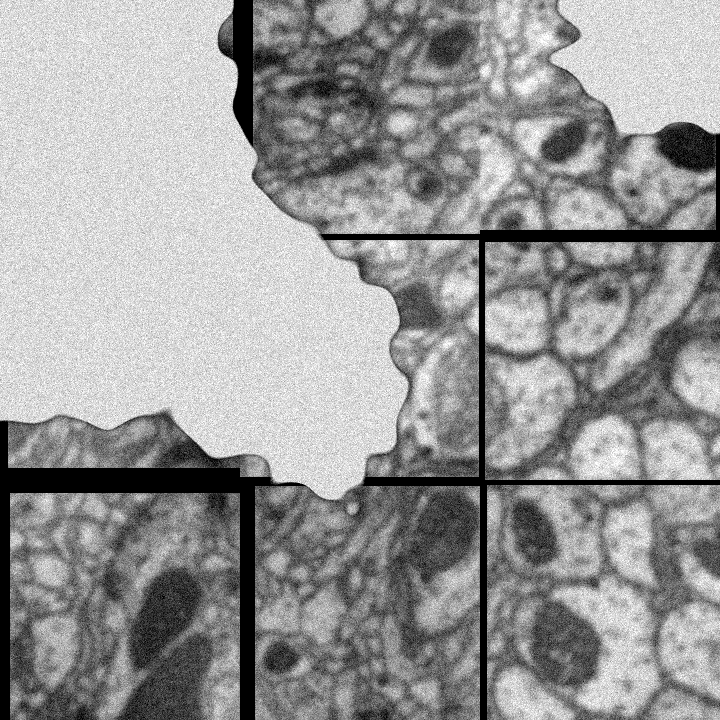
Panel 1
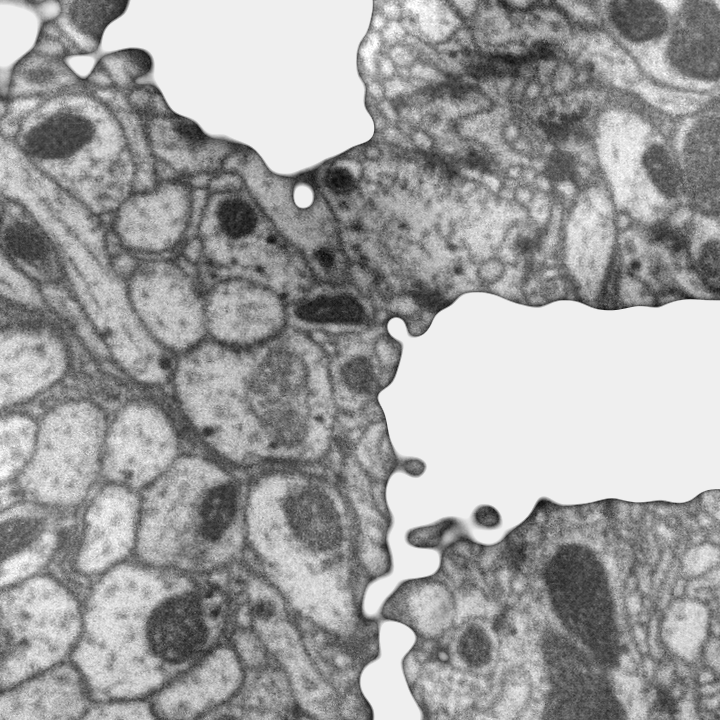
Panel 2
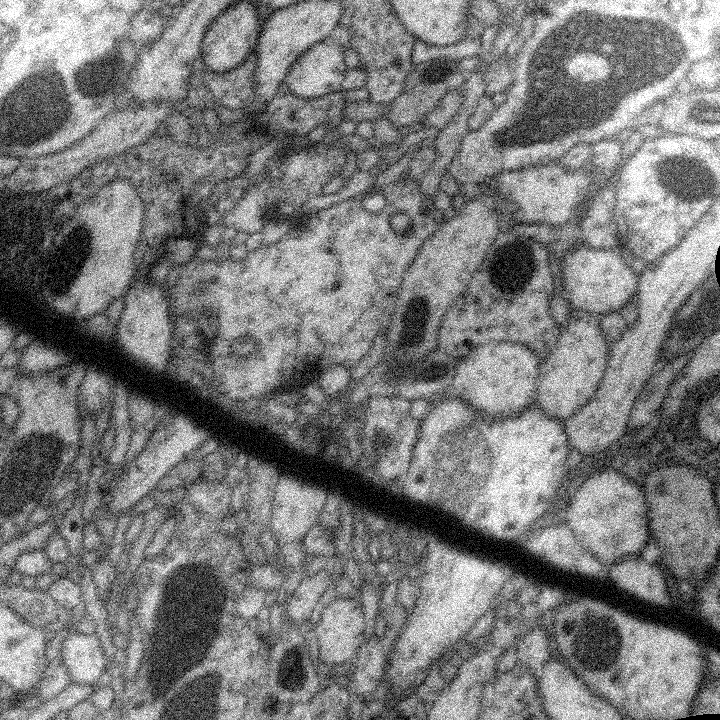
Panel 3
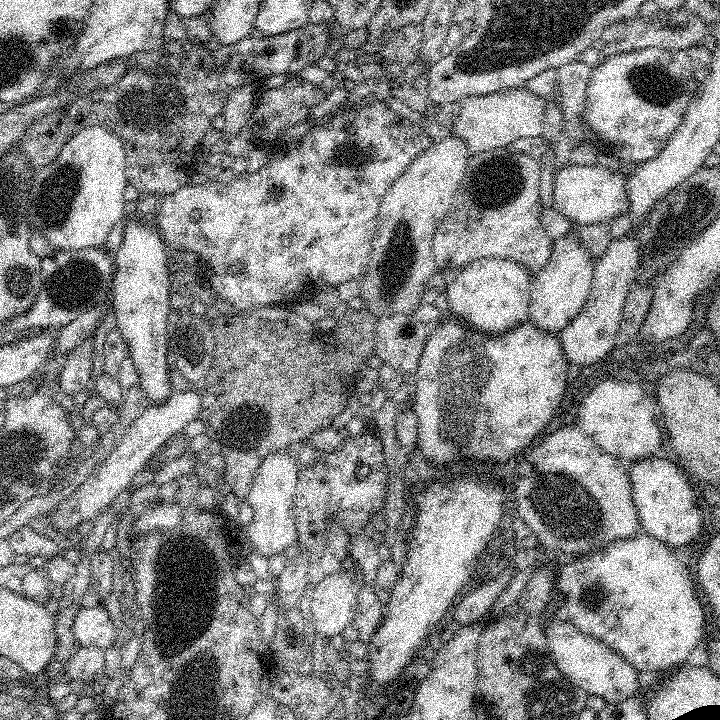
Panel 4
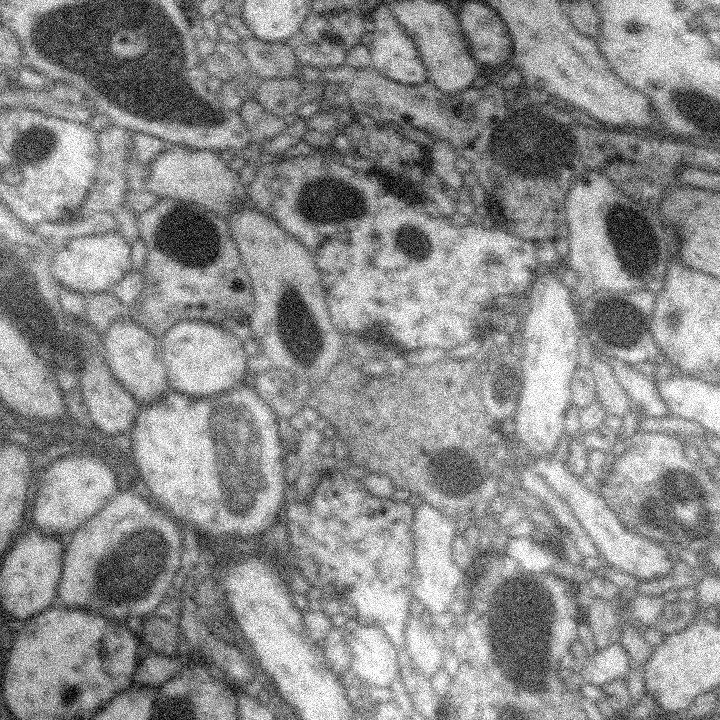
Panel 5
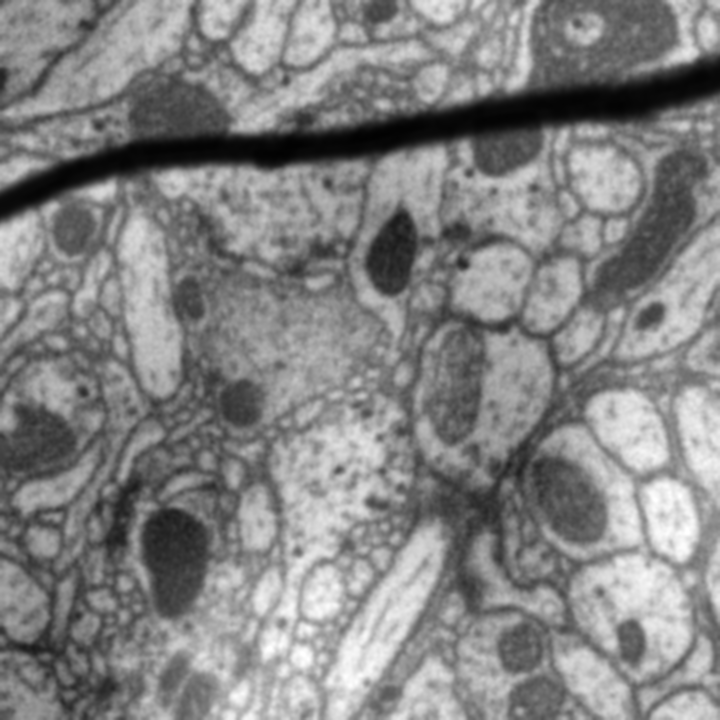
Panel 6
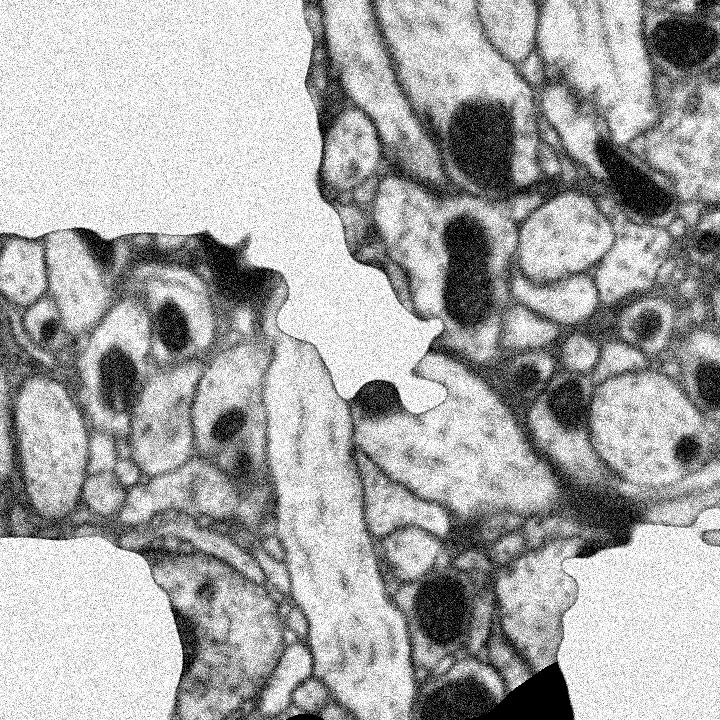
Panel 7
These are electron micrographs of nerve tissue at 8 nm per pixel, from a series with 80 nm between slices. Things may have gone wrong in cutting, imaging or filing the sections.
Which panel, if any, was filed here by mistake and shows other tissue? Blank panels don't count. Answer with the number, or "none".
7

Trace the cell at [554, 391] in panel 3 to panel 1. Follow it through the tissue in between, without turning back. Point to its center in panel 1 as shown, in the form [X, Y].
[597, 307]

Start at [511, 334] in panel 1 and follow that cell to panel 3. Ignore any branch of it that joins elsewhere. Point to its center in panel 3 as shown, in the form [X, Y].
[503, 379]

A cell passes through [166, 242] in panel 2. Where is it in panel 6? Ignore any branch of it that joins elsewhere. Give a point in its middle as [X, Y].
[604, 179]

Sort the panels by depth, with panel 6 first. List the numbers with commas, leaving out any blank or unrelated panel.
6, 5, 4, 3, 2, 1

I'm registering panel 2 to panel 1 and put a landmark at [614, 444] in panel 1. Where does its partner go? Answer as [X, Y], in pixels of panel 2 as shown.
[136, 424]

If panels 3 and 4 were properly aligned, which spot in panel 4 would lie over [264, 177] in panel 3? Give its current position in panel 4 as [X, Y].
[240, 109]

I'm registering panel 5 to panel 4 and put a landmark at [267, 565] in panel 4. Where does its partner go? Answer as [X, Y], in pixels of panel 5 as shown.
[438, 610]

